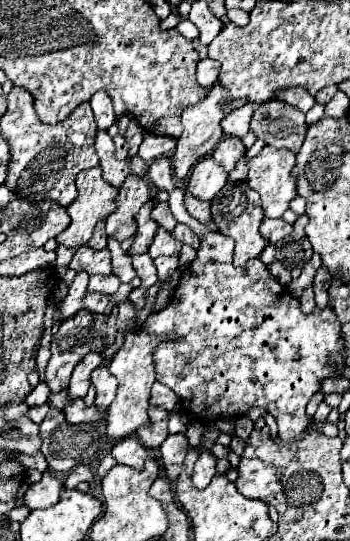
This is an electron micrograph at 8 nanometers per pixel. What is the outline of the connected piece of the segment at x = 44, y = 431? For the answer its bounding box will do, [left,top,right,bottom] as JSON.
[39,408,65,438]

